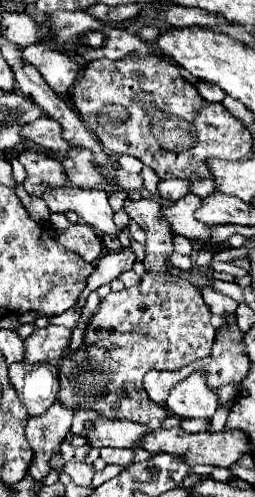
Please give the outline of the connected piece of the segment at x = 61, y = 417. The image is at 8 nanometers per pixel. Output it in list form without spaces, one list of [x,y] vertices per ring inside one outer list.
[[[55,402],[45,414],[29,418],[25,428],[25,438],[35,454],[27,476],[31,476],[33,480],[41,480],[51,472],[49,458],[53,454],[53,448],[61,444],[61,440],[67,436],[71,420],[73,420],[73,410],[61,408],[61,402]]]

